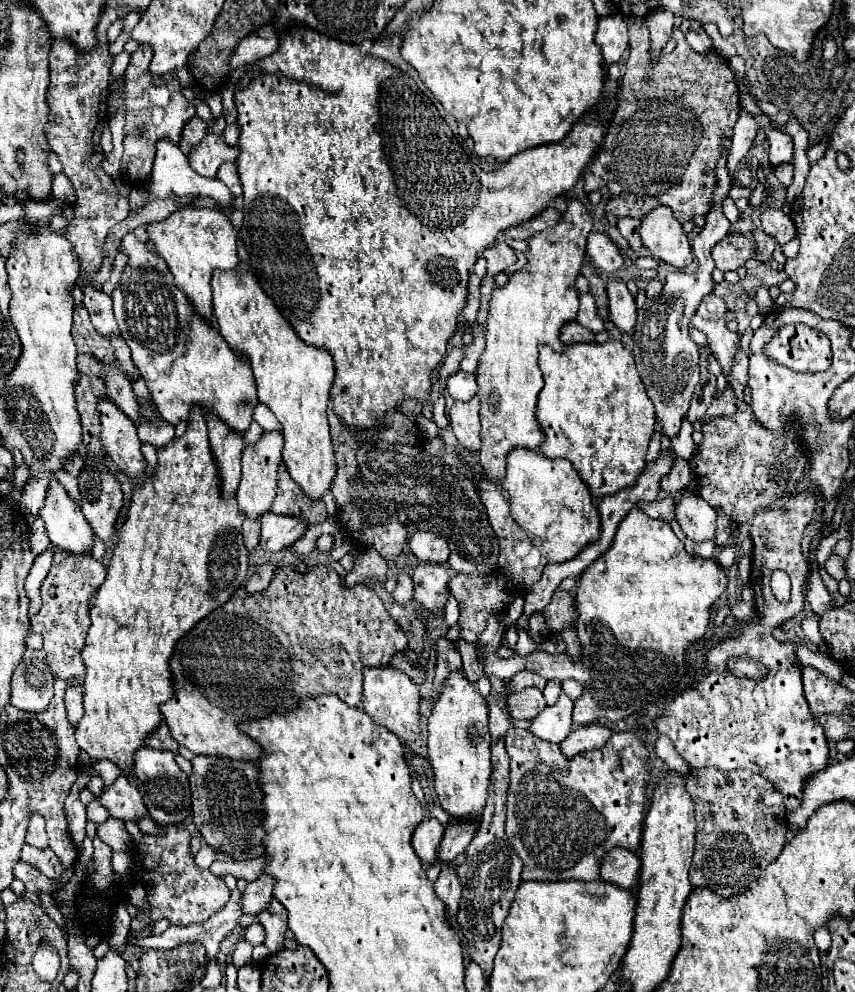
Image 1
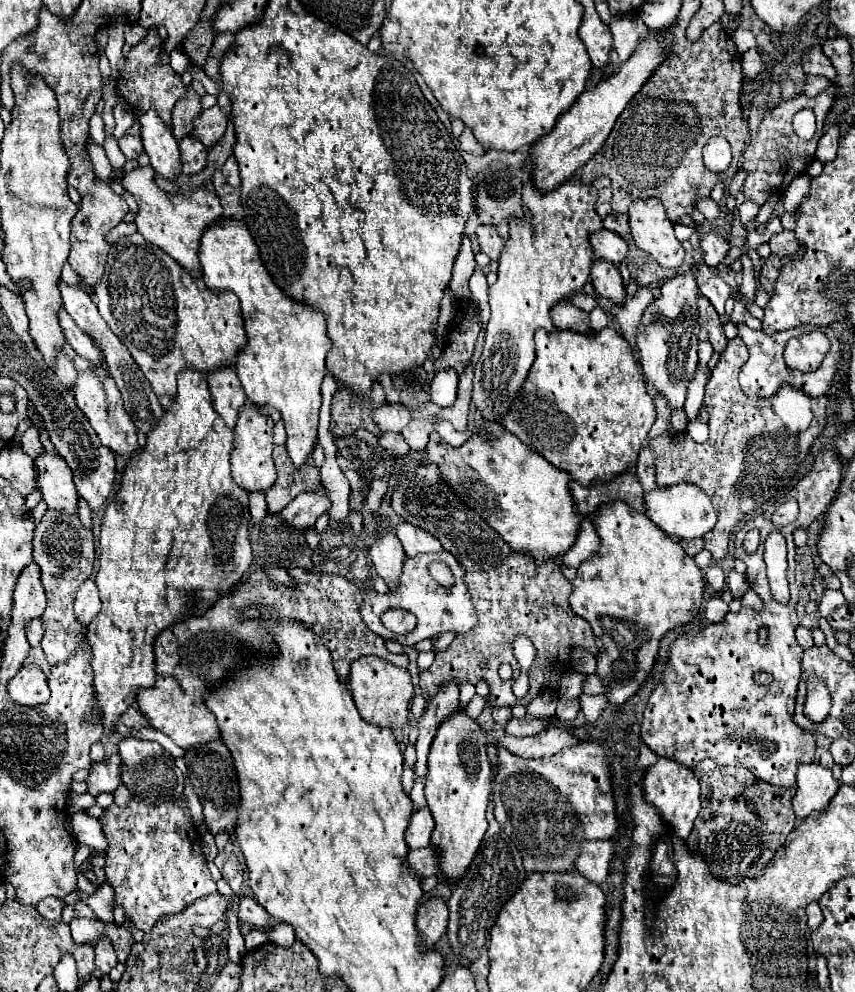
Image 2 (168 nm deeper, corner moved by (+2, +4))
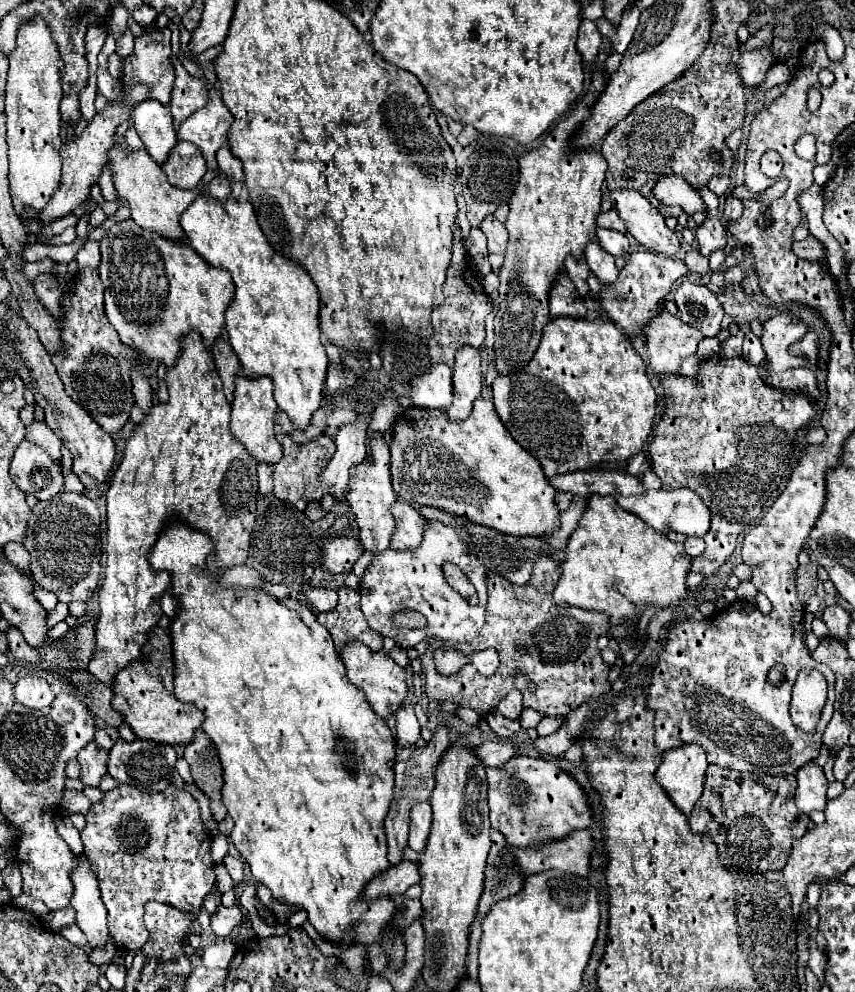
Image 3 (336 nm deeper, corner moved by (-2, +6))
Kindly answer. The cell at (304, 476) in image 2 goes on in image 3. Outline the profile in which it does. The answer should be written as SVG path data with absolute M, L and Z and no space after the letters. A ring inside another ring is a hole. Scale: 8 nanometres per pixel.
M276 434L276 438L283 447L283 459L275 465L275 471L273 471L273 481L275 481L273 495L279 501L285 501L297 509L305 509L311 501L317 501L323 497L323 487L319 487L319 471L323 471L323 467L327 465L327 459L331 459L331 455L335 453L335 443L325 435L305 445L295 445L288 439L287 434Z

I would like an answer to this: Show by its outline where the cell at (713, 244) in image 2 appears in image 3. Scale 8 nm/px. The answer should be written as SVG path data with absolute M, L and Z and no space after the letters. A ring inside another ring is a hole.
M707 217L703 225L697 227L695 237L703 257L709 257L713 251L727 247L727 229L723 227L719 217Z

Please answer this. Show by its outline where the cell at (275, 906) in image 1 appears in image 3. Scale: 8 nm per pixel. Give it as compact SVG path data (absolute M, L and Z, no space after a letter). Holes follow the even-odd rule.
M233 905L233 907L219 907L217 915L211 917L211 929L215 935L219 937L225 937L231 933L233 927L241 925L243 923L243 909L239 905Z

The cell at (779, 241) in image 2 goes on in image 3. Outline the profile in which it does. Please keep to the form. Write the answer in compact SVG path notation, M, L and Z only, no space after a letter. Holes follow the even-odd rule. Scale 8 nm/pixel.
M809 235L805 241L793 241L791 249L797 257L805 257L805 259L811 259L811 261L821 259L823 253L825 253L823 243L819 239L815 239L813 235Z

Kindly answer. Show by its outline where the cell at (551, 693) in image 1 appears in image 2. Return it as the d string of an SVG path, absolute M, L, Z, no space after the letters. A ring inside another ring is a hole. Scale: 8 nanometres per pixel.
M539 695L537 699L533 699L529 705L527 705L527 713L535 719L547 719L547 717L553 717L555 715L555 707L557 707L557 699L549 699L549 701L543 701L543 697Z

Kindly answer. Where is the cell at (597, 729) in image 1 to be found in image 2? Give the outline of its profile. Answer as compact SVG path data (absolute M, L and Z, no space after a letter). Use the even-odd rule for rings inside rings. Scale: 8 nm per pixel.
M551 727L545 729L541 733L537 733L535 737L513 737L513 735L505 735L501 739L495 741L495 747L503 747L509 753L515 753L517 757L545 757L545 755L555 755L561 749L567 749L571 745L577 743L577 737L569 735L563 729Z

